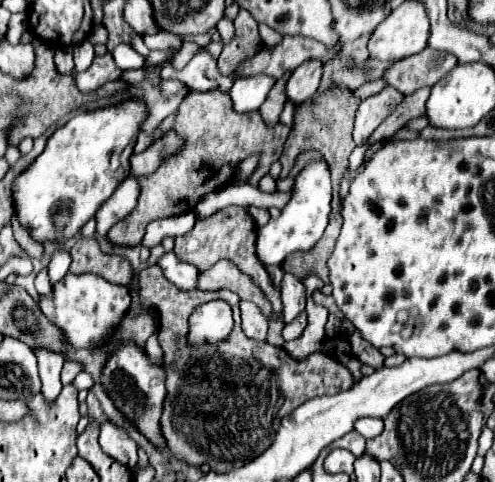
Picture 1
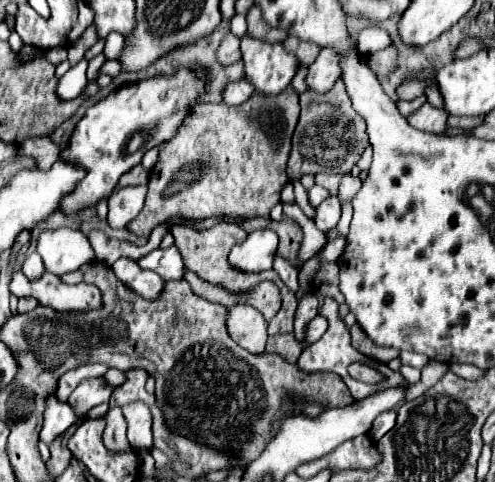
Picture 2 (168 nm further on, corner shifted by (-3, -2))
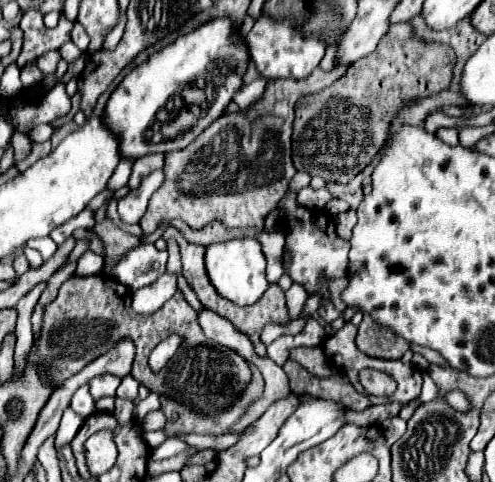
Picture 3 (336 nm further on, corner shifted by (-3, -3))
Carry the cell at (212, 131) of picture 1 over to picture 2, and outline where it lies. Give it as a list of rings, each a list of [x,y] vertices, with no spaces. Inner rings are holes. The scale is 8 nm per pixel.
[[[291,87],[275,97],[255,93],[237,107],[195,105],[175,137],[159,145],[159,161],[149,173],[145,207],[127,229],[137,237],[149,237],[153,227],[171,217],[205,219],[225,213],[267,219],[271,207],[281,201],[279,193],[287,181],[285,165],[297,119],[299,97]]]

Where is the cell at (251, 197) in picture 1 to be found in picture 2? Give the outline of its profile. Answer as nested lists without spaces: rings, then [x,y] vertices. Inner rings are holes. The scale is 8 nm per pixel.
[[[313,185],[311,189],[307,189],[307,197],[309,197],[309,203],[315,207],[317,203],[321,203],[323,201],[323,197],[327,197],[329,195],[329,191],[327,189],[323,189],[323,187],[319,187],[319,185]]]

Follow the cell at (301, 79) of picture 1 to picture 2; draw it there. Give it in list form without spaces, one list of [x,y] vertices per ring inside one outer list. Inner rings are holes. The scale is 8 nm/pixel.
[[[325,47],[325,49],[321,49],[319,57],[309,65],[305,83],[315,93],[327,93],[339,77],[341,77],[339,57],[333,49]]]

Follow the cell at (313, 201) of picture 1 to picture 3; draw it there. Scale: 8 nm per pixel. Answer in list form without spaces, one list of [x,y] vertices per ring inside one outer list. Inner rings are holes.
[[[233,238],[225,242],[213,242],[205,246],[205,272],[209,274],[209,282],[223,298],[233,302],[235,306],[251,306],[257,302],[269,282],[265,278],[265,256],[261,252],[261,244],[255,238]]]

